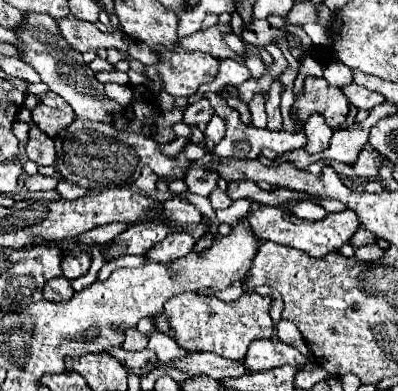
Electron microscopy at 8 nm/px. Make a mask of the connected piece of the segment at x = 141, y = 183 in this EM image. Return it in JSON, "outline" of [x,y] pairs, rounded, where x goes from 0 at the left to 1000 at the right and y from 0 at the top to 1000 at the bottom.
{"outline":[[[359,425],[354,450],[339,460],[339,476],[354,481],[359,491],[384,491],[389,486],[389,465],[394,465],[394,445],[384,445],[384,435],[374,425]]]}

